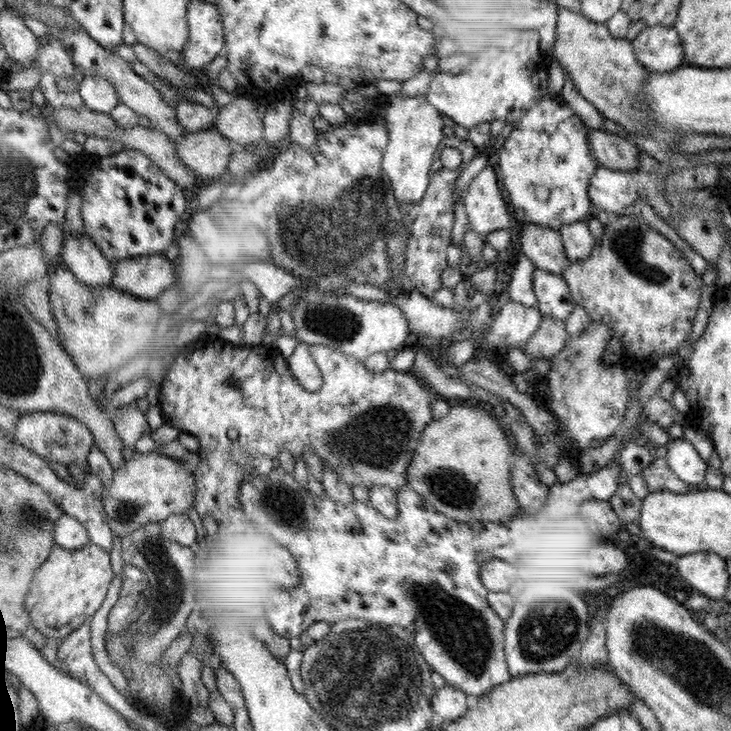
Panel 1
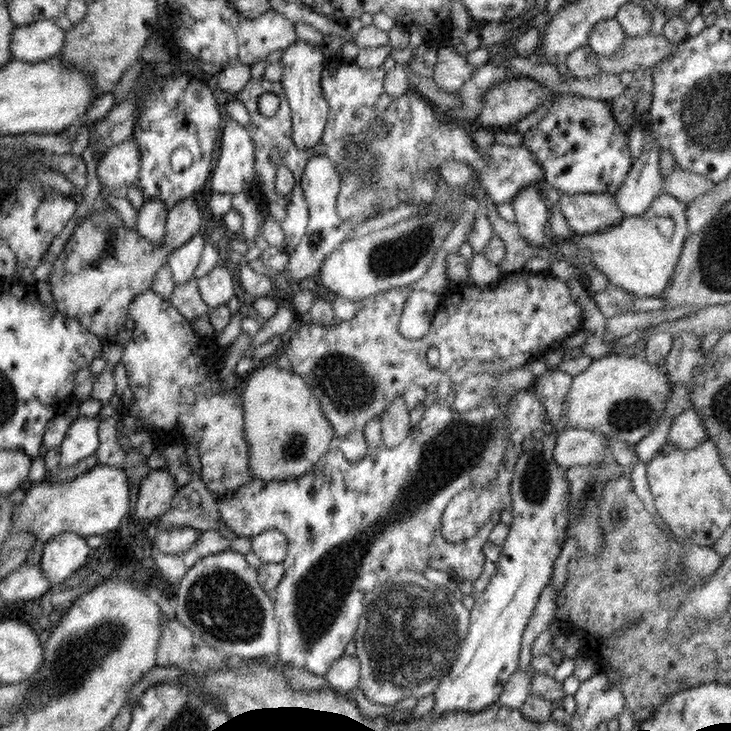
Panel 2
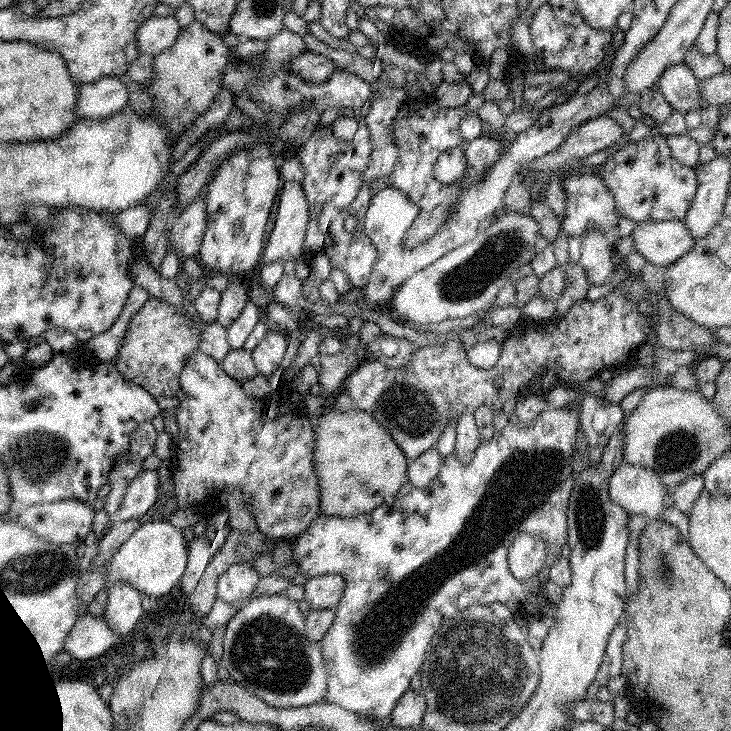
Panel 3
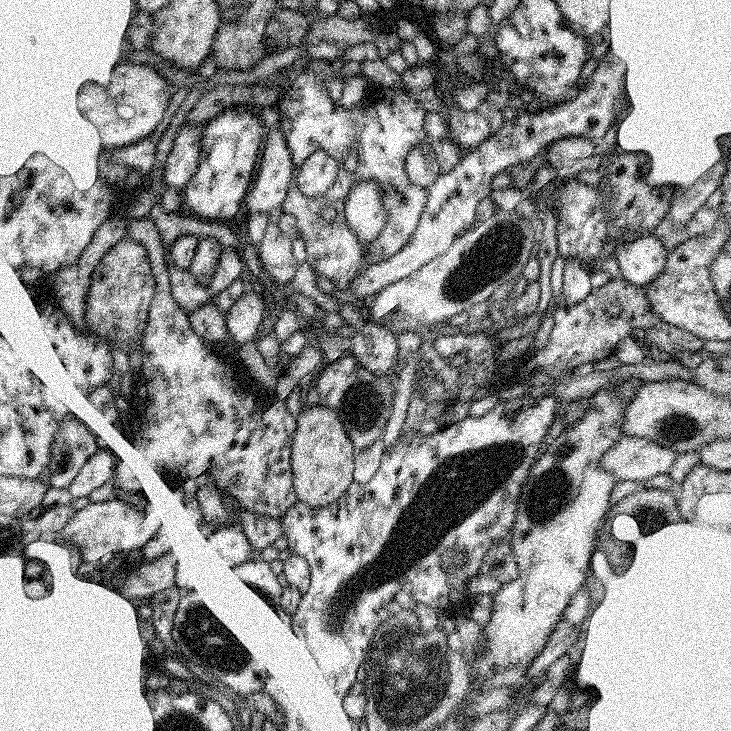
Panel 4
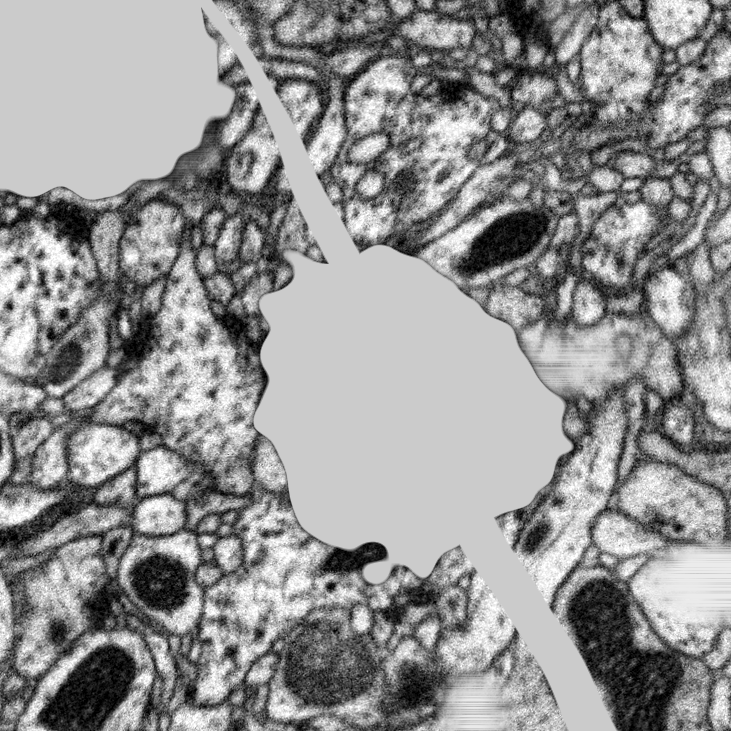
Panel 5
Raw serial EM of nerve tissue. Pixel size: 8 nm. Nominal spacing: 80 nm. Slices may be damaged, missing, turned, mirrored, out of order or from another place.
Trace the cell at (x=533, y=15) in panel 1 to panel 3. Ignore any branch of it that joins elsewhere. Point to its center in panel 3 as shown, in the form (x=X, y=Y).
(x=259, y=15)

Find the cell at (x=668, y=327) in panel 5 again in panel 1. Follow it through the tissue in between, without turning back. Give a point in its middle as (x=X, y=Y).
(x=146, y=278)

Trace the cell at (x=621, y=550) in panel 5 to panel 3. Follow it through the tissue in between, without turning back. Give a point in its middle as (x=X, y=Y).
(x=635, y=490)

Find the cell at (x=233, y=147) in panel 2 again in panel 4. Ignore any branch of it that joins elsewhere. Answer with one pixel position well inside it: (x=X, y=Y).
(x=278, y=167)

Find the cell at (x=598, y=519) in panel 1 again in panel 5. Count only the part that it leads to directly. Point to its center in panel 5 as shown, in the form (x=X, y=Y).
(x=121, y=490)

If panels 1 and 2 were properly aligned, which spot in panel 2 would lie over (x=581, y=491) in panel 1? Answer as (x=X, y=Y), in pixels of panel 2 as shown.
(x=174, y=460)

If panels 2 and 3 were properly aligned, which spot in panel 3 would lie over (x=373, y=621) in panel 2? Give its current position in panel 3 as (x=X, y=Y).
(x=439, y=656)

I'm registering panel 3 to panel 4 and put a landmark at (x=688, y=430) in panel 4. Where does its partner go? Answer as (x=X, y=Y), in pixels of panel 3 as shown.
(x=690, y=452)

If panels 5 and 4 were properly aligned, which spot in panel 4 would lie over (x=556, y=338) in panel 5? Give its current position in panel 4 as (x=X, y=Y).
(x=551, y=324)

